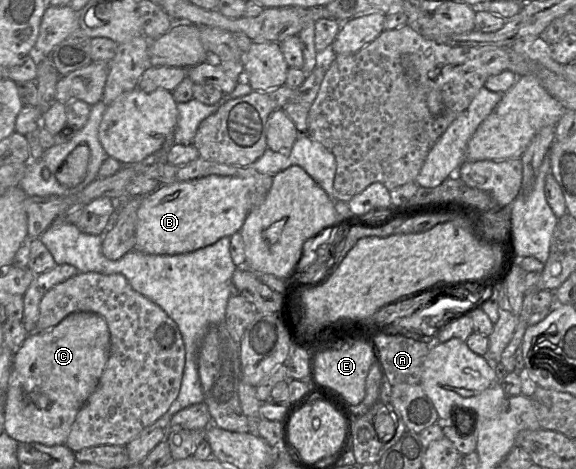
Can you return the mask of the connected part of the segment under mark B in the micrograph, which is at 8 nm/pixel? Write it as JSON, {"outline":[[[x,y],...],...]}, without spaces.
{"outline":[[[209,175],[161,185],[139,206],[134,249],[155,255],[190,253],[239,232],[249,211],[248,182],[241,178]]]}

